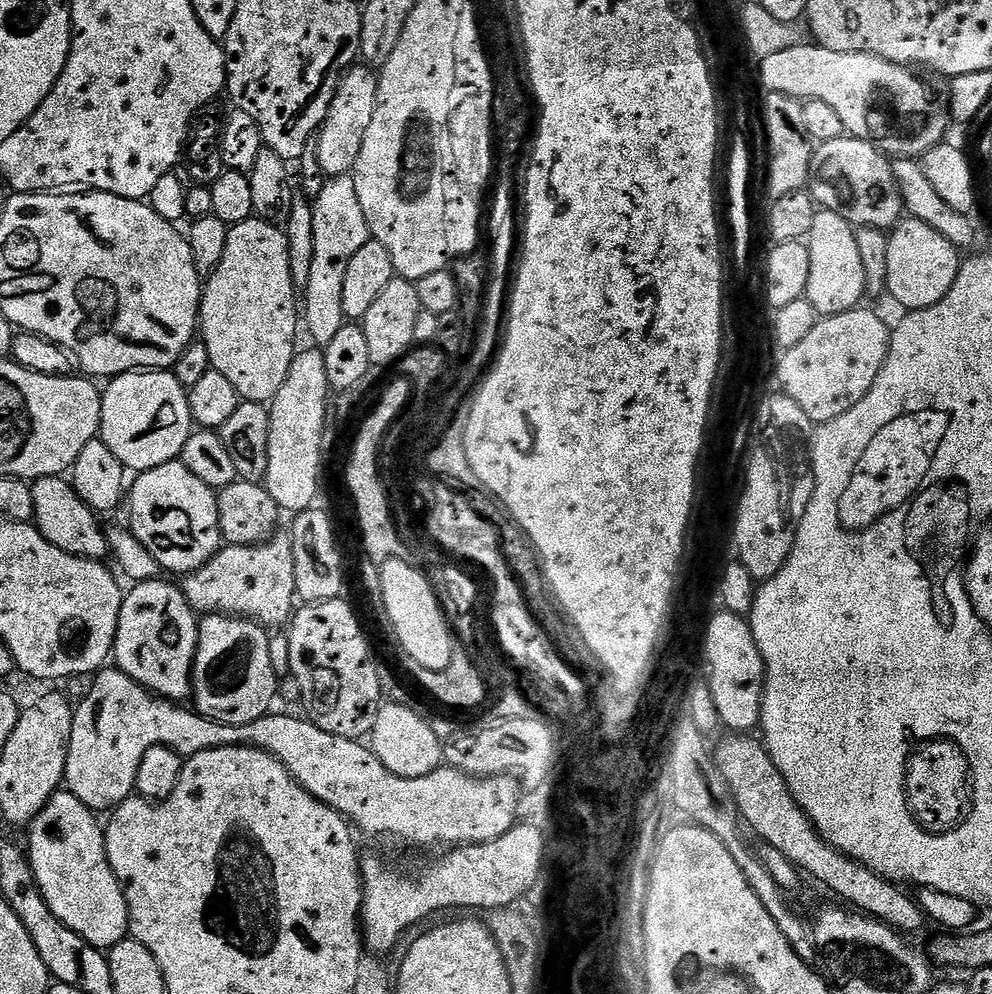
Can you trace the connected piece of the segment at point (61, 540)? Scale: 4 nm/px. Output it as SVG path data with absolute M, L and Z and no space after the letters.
M47 476L32 484L32 493L34 494L34 517L35 527L40 529L40 533L51 538L52 544L58 546L63 552L71 552L73 556L82 556L93 560L103 561L106 556L106 536L100 532L100 524L97 513L93 512L87 504L82 502L82 498L75 490L71 483L64 476Z

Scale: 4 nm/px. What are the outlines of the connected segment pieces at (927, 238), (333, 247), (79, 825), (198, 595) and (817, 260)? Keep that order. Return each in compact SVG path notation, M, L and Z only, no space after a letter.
M906 218L891 229L886 250L887 295L893 296L904 310L934 306L954 286L962 256L958 249L924 221Z
M347 177L327 181L312 205L314 257L310 266L310 282L304 289L306 326L313 340L318 343L315 345L325 348L345 323L341 300L346 268L358 250L371 240L371 232L362 213L361 202L353 190L352 181Z
M58 790L48 800L48 804L36 815L30 825L32 833L28 836L26 851L36 875L36 885L44 896L44 901L54 910L54 914L74 934L86 938L95 948L110 950L118 942L122 942L129 935L128 931L128 903L124 897L124 887L108 861L106 846L104 845L104 828L96 820L92 809L87 808L74 794L67 790Z
M277 534L268 543L251 548L221 547L207 564L185 580L184 597L197 613L235 616L261 626L287 625L294 615L292 603L298 600L291 535Z
M817 211L814 226L808 231L806 243L810 254L810 278L806 298L821 317L848 312L866 296L866 278L862 254L858 254L857 229L842 214Z

